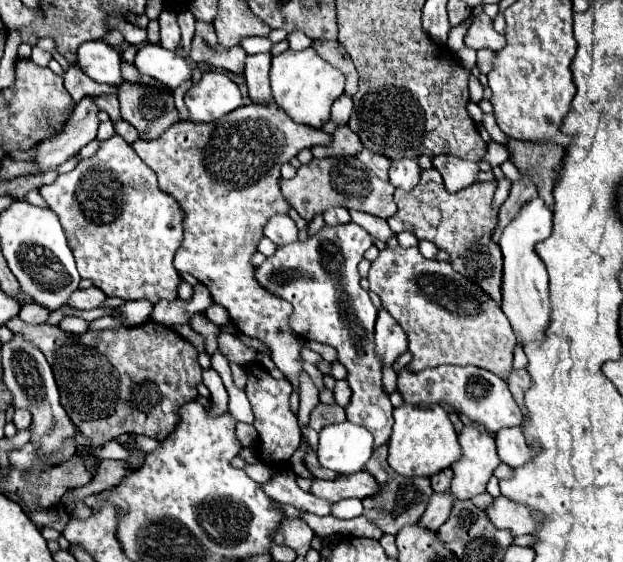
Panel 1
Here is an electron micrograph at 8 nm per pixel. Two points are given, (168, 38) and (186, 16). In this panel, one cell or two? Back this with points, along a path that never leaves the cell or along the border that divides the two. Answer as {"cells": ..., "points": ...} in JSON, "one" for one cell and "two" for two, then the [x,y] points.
{"cells":"two","points":[[177,11],[177,22],[181,30],[180,51]]}

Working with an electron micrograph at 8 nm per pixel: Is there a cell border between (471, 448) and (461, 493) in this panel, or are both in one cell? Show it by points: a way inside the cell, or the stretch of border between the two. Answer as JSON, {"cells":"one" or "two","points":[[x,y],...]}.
{"cells":"one","points":[[476,467],[466,477]]}

